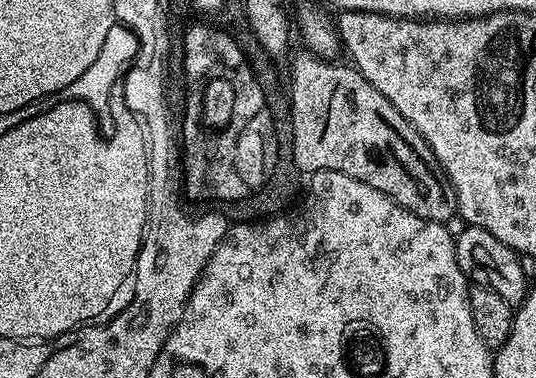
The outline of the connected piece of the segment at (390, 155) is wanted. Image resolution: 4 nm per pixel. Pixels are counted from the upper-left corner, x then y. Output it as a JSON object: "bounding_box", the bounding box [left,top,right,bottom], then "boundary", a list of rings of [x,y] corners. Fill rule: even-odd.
{"bounding_box":[287,49,457,224],"boundary":[[[303,49],[303,75],[297,73],[287,77],[295,77],[295,90],[290,94],[291,99],[297,102],[298,156],[293,158],[293,164],[298,172],[342,171],[347,173],[347,177],[355,177],[371,185],[371,189],[379,189],[379,193],[387,193],[387,197],[403,205],[403,209],[436,223],[448,224],[449,218],[457,215],[455,189],[447,173],[439,165],[435,153],[431,153],[427,141],[423,141],[423,137],[407,119],[401,119],[401,116],[389,107],[389,103],[373,91],[375,85],[364,79],[356,67],[340,67],[337,61],[326,61],[320,55],[313,55]],[[301,77],[313,77],[313,92],[297,91],[307,87],[305,79],[301,87]]]}

